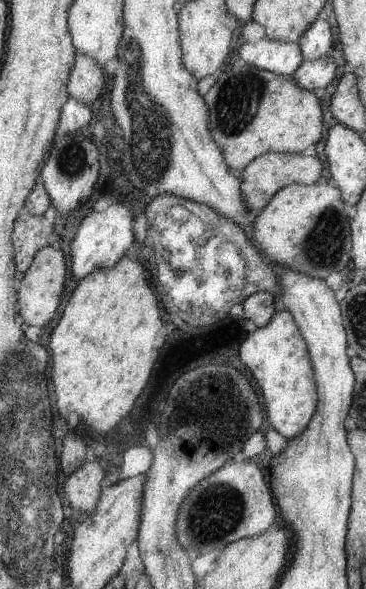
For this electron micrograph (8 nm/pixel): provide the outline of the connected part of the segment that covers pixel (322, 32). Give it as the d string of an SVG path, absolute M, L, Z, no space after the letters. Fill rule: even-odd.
M317 19L311 28L297 40L297 43L299 43L301 54L304 54L304 60L325 58L329 48L333 46L333 34L331 34L329 22Z

